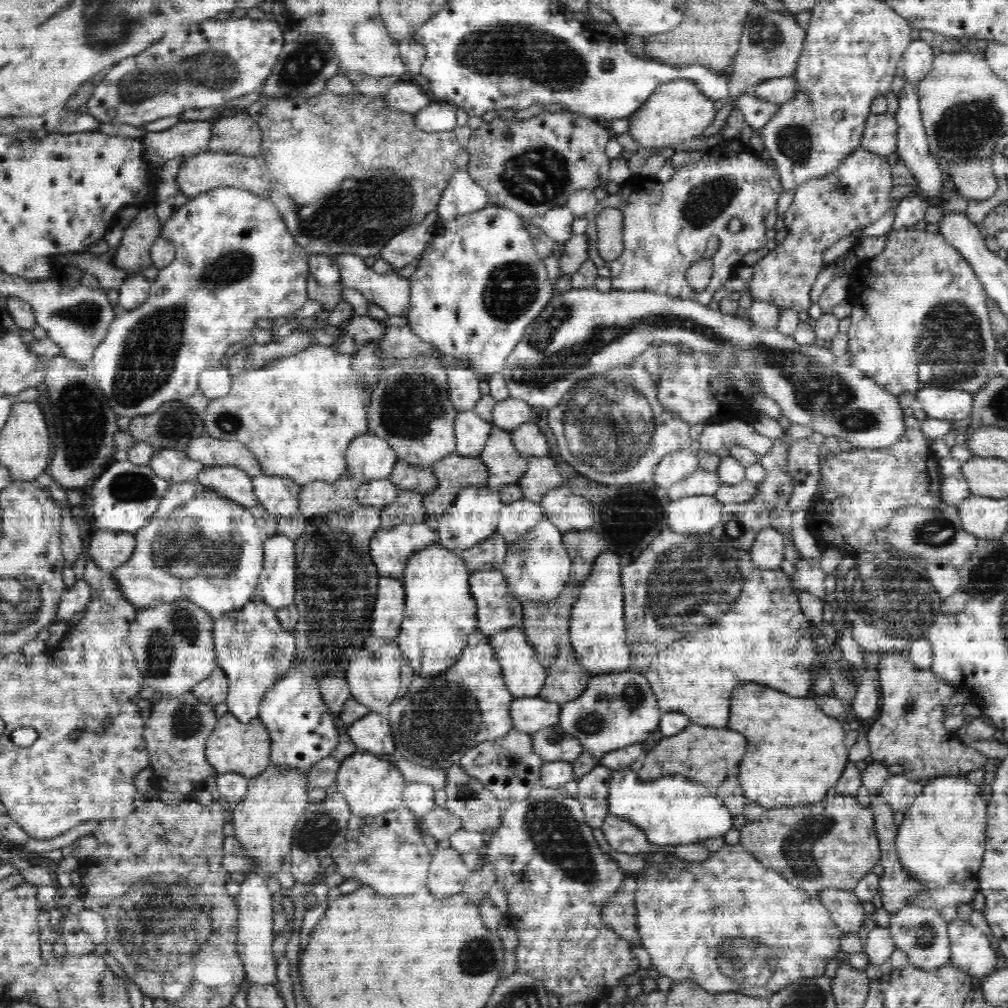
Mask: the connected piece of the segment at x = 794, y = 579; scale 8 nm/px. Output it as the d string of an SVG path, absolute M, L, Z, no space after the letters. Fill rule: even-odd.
M804 558L795 564L796 571L791 576L791 587L797 593L798 590L809 592L814 598L824 600L824 578L826 574L819 567L819 563L808 561Z

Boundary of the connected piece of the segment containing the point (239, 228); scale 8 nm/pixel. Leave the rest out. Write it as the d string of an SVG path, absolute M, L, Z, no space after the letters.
M222 187L197 194L189 197L187 202L180 206L167 222L161 224L160 236L169 240L175 247L174 260L159 269L157 277L151 283L148 298L144 303L133 308L132 311L127 311L125 315L115 317L112 320L104 340L96 347L92 358L92 368L90 369L92 377L96 380L99 391L103 393L111 411L119 417L134 419L138 416L153 414L166 403L186 401L188 397L198 393L199 375L203 370L212 366L219 366L220 359L230 350L232 344L252 336L252 332L257 326L278 322L281 317L300 310L306 304L308 296L310 254L297 243L277 209L277 205L272 204L270 199L266 197L236 187Z

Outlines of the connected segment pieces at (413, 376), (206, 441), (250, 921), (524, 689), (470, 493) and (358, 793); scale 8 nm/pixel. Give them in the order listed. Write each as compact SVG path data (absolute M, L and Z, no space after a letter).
M440 355L396 359L372 390L367 404L369 433L386 440L403 462L422 468L432 467L445 456L455 454L457 448L454 426L459 412L450 401L449 370L442 366L440 359Z
M207 434L193 438L184 452L192 459L203 462L206 467L232 466L242 469L248 476L254 478L262 474L261 464L254 458L254 453L244 448L242 443L237 441L217 440Z
M251 871L251 874L241 885L240 893L236 897L239 918L237 921L238 956L243 962L245 978L251 983L273 985L276 982L276 968L272 942L273 933L273 897L265 878Z
M506 629L489 637L489 643L497 651L505 685L513 696L536 697L545 686L548 668L538 661L537 651L524 629Z
M488 486L464 487L458 494L457 500L442 518L438 520L438 544L451 551L463 551L481 543L497 532L499 513L503 506L499 492Z
M358 751L346 756L337 771L334 786L344 795L354 815L378 816L404 806L403 788L408 778L389 761L378 758L374 753Z

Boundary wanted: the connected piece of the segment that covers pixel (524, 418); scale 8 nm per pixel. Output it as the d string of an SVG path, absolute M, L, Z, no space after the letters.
M507 397L494 406L492 424L506 432L516 431L524 423L532 420L531 412L532 407L524 400Z

